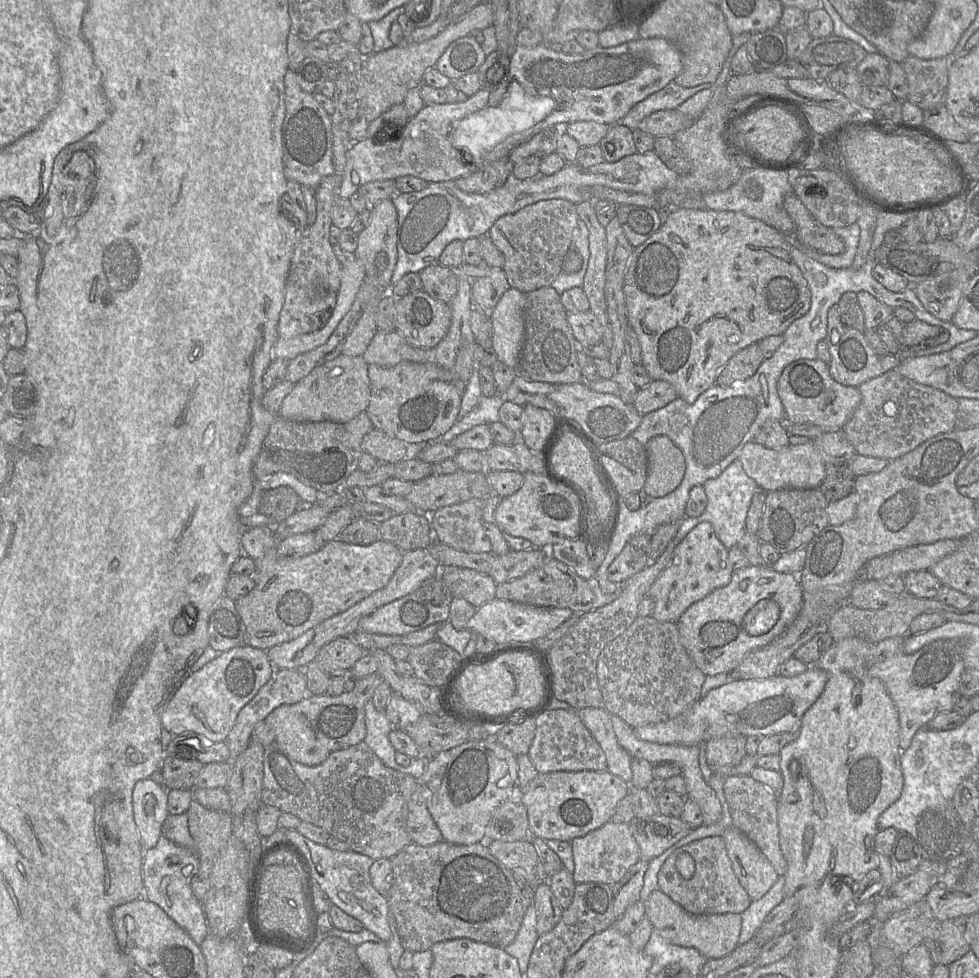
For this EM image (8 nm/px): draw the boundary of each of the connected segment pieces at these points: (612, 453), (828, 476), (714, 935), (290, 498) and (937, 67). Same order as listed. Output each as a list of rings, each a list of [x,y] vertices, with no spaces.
[[[632,436],[597,444],[598,461],[619,497],[643,489],[648,468],[646,447]]]
[[[850,462],[825,464],[825,476],[817,488],[828,502],[838,501],[855,491],[856,477]]]
[[[661,890],[652,891],[645,901],[645,915],[653,927],[672,944],[697,949],[707,960],[724,957],[739,944],[742,918],[739,913],[693,915]]]
[[[279,486],[262,491],[258,513],[278,524],[305,506],[291,487]]]
[[[907,56],[900,64],[907,79],[906,100],[922,110],[945,106],[950,61]]]

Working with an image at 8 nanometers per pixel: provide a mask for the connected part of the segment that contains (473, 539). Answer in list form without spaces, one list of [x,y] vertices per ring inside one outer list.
[[[472,498],[429,514],[437,541],[459,551],[489,553],[491,542],[483,527],[485,499]]]

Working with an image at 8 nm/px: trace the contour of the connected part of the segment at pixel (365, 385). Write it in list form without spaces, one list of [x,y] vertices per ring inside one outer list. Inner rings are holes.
[[[340,354],[335,359],[314,368],[295,384],[291,392],[283,399],[279,416],[295,422],[347,423],[365,411],[369,401],[368,364],[363,356],[351,357]]]

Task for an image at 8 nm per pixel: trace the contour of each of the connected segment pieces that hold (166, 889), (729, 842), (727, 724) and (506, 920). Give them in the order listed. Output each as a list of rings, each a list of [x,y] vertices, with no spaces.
[[[161,835],[157,844],[143,851],[142,877],[146,899],[161,909],[200,946],[209,935],[202,903],[195,898],[191,881],[199,869],[195,850],[179,846]]]
[[[733,826],[722,835],[732,869],[752,901],[761,899],[776,883],[778,874],[759,848]]]
[[[810,666],[804,673],[794,677],[774,675],[765,679],[732,679],[730,682],[710,690],[705,697],[695,701],[688,710],[676,718],[634,728],[634,732],[644,741],[677,745],[699,745],[712,738],[733,735],[770,736],[790,732],[797,727],[799,727],[800,733],[800,722],[803,715],[822,694],[827,680],[827,672],[817,666]]]
[[[441,841],[426,847],[411,842],[391,858],[391,864],[391,888],[387,897],[389,914],[396,923],[401,945],[412,953],[457,938],[504,949],[514,941],[529,906],[535,902],[535,887],[523,873],[508,869],[495,858],[487,842],[457,845]]]

